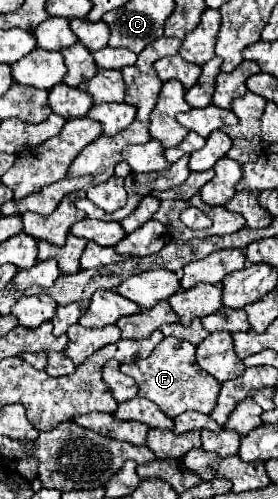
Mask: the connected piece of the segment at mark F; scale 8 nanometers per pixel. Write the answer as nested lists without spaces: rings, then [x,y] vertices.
[[[164,338],[148,358],[136,360],[132,364],[122,364],[120,370],[136,380],[140,388],[138,396],[152,400],[168,418],[176,418],[188,410],[210,414],[216,406],[220,382],[200,368],[200,364],[196,362],[196,346],[190,342]]]

